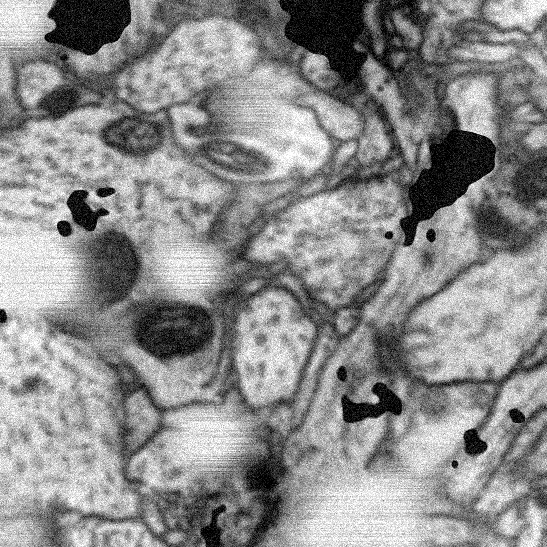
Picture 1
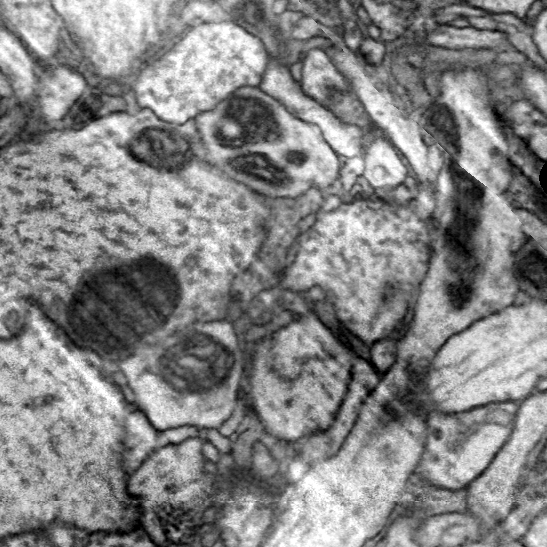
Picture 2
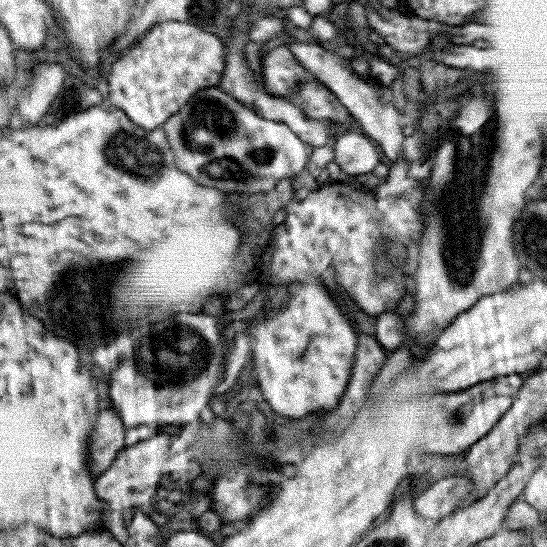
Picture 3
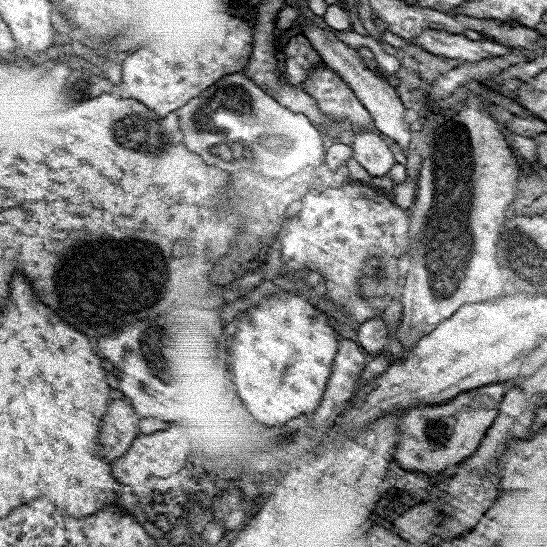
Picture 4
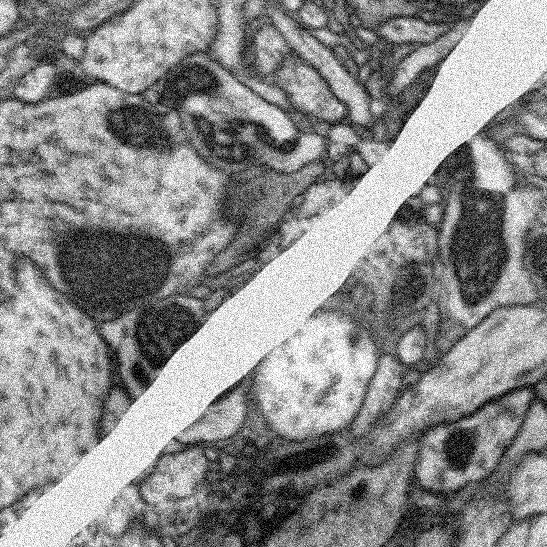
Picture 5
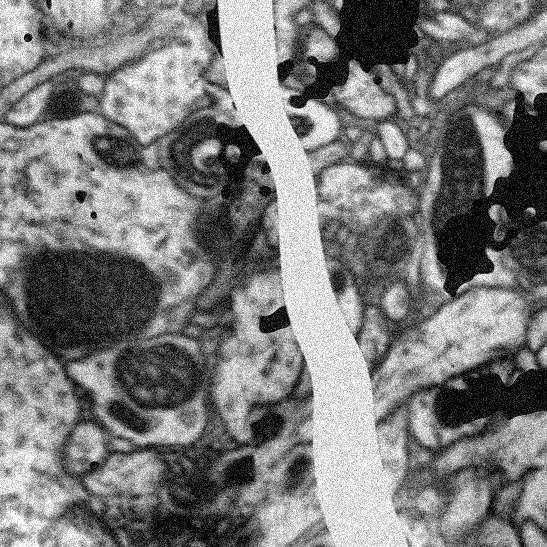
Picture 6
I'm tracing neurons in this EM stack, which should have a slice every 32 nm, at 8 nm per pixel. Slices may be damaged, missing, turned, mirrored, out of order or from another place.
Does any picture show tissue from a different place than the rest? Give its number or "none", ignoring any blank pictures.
none

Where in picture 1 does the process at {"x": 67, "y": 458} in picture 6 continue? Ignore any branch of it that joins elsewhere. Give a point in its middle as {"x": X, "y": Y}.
{"x": 143, "y": 420}

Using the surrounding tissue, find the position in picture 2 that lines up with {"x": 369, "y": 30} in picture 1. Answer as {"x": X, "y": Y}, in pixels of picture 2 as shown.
{"x": 341, "y": 22}

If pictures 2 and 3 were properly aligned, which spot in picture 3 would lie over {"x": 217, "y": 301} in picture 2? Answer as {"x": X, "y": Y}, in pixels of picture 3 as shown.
{"x": 201, "y": 296}

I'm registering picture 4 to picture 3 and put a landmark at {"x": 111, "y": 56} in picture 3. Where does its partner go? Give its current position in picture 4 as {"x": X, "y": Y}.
{"x": 125, "y": 50}

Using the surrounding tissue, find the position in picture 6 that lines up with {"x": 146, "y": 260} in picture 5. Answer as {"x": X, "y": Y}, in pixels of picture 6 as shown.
{"x": 127, "y": 292}

